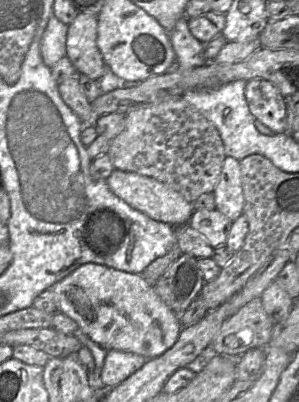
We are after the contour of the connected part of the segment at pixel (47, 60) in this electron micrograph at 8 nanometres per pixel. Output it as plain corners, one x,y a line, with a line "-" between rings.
51,16
43,33
40,50
44,63
48,67
54,66
61,58
67,56
66,39
67,24

